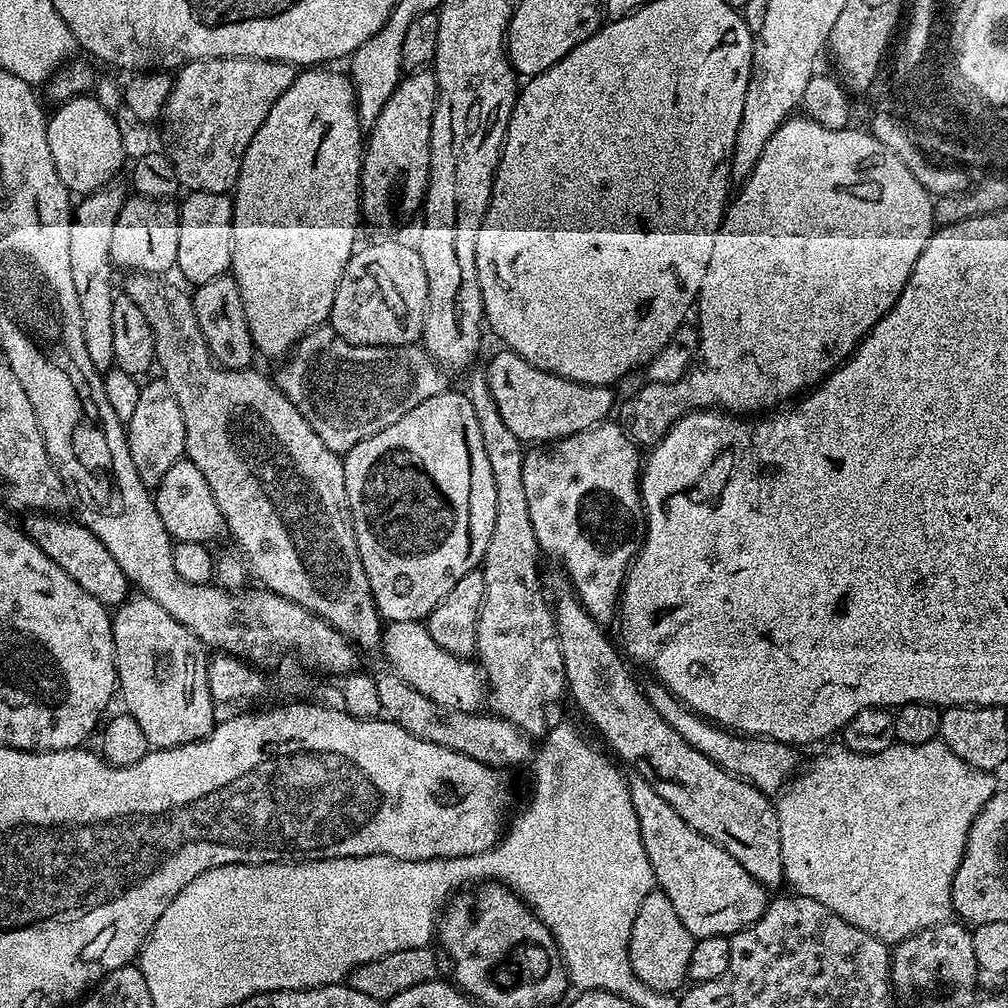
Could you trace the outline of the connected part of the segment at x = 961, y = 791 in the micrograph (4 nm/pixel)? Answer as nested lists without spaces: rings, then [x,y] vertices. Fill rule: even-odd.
[[[937,738],[921,744],[891,744],[886,750],[878,754],[858,754],[849,748],[837,746],[821,756],[816,756],[808,764],[808,772],[801,771],[779,793],[775,801],[778,814],[778,834],[782,842],[782,866],[784,867],[784,879],[788,884],[792,883],[793,893],[814,898],[814,902],[822,902],[826,910],[834,910],[838,918],[850,922],[850,926],[858,926],[858,930],[866,930],[874,934],[883,944],[895,946],[906,938],[918,934],[927,928],[933,928],[945,923],[953,915],[952,911],[952,883],[954,874],[962,862],[964,847],[970,834],[970,826],[974,818],[990,802],[990,798],[998,790],[996,776],[990,772],[983,772],[958,758],[954,750],[945,746],[943,740]]]

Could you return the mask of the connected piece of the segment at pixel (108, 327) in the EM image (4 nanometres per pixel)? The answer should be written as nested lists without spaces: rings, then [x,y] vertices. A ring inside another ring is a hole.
[[[119,183],[104,185],[97,192],[89,192],[81,204],[75,205],[70,226],[70,274],[74,278],[74,290],[78,294],[78,306],[82,306],[82,335],[86,342],[86,351],[90,353],[90,362],[94,362],[96,371],[103,374],[116,363],[114,358],[114,330],[112,328],[114,311],[114,289],[112,272],[114,265],[110,258],[110,234],[114,234],[114,222],[126,199],[126,192],[119,188]]]

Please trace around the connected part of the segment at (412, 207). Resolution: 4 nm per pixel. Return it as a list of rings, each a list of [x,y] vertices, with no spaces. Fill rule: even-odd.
[[[412,70],[401,79],[390,94],[390,102],[382,106],[378,118],[366,136],[364,163],[360,166],[360,210],[365,221],[372,224],[392,224],[399,216],[412,216],[421,211],[424,193],[428,191],[430,174],[430,134],[436,109],[436,73],[432,70]]]

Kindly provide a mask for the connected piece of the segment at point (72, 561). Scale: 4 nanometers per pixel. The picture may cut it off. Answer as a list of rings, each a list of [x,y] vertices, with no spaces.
[[[28,514],[23,517],[22,531],[42,549],[86,594],[93,596],[99,604],[119,606],[130,595],[130,582],[118,566],[114,554],[102,546],[98,537],[85,524],[72,520],[59,520],[56,514]]]

